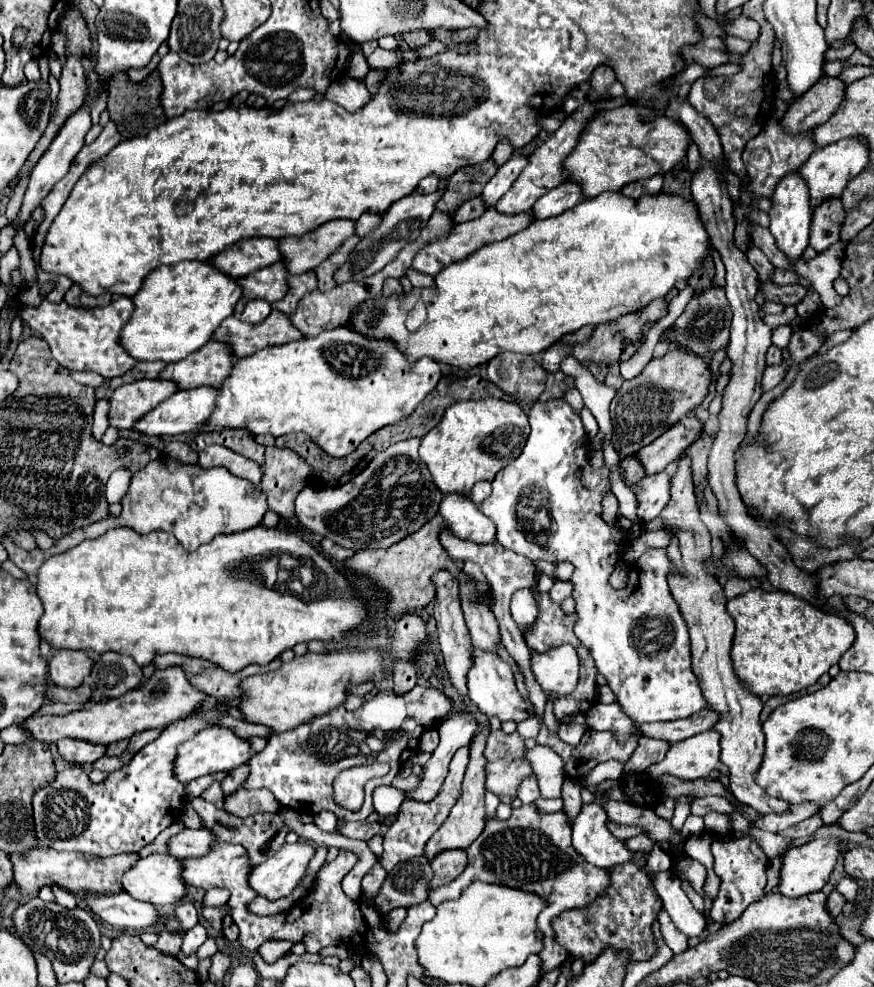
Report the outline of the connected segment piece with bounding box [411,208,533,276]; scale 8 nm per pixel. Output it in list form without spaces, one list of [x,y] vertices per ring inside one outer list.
[[[491,208],[489,212],[485,212],[483,216],[479,216],[479,218],[475,218],[475,220],[457,224],[457,226],[449,232],[447,238],[443,238],[443,240],[433,240],[433,242],[427,244],[425,248],[421,248],[421,252],[417,254],[417,260],[413,260],[411,268],[413,268],[415,272],[435,276],[437,272],[441,272],[441,270],[443,270],[445,266],[449,266],[451,262],[455,262],[455,260],[465,260],[471,252],[479,250],[481,246],[491,244],[491,242],[505,240],[505,238],[509,238],[511,234],[515,234],[515,232],[527,228],[531,222],[533,222],[533,218],[529,216],[529,212],[515,214],[515,216],[507,216],[507,214],[501,214],[501,212],[497,212],[495,208]]]

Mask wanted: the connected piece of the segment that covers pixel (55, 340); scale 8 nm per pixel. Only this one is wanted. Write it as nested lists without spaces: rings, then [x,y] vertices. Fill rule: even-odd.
[[[119,296],[105,308],[75,308],[67,302],[53,304],[43,300],[43,304],[33,308],[21,308],[19,316],[49,344],[53,358],[67,370],[91,370],[101,374],[105,380],[123,376],[131,370],[137,360],[133,360],[117,342],[121,326],[129,320],[133,312],[133,302],[127,296]]]

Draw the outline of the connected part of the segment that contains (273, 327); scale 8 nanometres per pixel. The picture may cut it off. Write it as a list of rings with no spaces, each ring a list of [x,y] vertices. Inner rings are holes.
[[[272,310],[259,324],[249,324],[237,316],[230,316],[213,332],[213,340],[229,344],[235,358],[245,358],[267,346],[287,344],[301,338],[303,334],[297,332],[291,318],[278,310]]]

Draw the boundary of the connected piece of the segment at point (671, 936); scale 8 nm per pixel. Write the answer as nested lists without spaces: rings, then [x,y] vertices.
[[[661,909],[659,912],[658,920],[661,932],[663,932],[663,940],[671,948],[671,952],[675,952],[675,954],[684,952],[688,948],[688,937],[676,928],[665,909]]]

